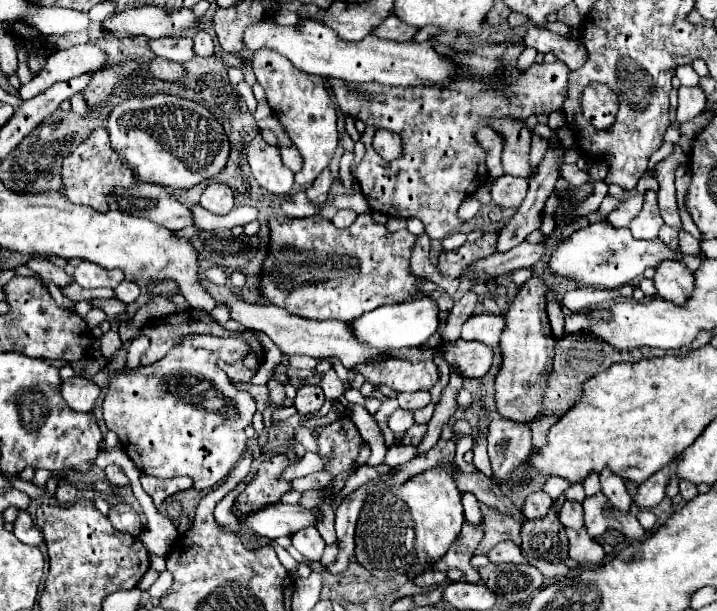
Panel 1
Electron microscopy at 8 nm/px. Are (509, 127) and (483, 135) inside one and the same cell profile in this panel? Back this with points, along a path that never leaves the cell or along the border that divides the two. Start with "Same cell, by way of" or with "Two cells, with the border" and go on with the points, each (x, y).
Two cells, with the border (487, 125), (495, 129), (495, 131), (498, 131), (501, 134), (501, 137), (503, 137), (503, 152), (501, 153), (503, 174)

